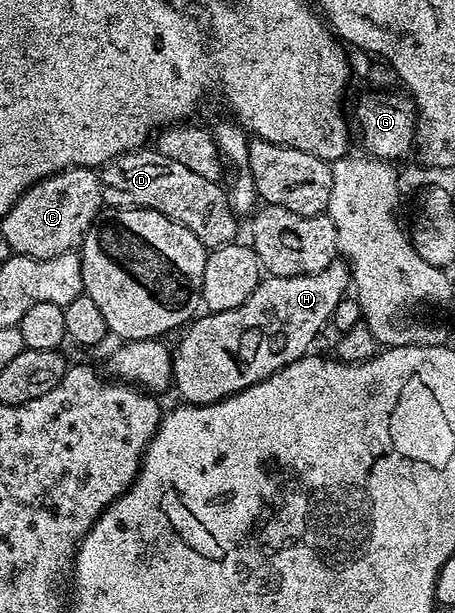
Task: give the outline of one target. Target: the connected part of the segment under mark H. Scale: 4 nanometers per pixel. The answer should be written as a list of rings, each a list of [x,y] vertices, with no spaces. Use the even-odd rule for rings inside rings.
[[[336,260],[311,275],[264,277],[245,304],[229,308],[229,312],[207,312],[204,318],[196,317],[182,331],[183,339],[173,350],[171,372],[174,389],[179,389],[183,397],[180,399],[187,404],[220,402],[302,358],[314,347],[311,345],[323,325],[330,323],[333,308],[352,282],[350,265]]]

